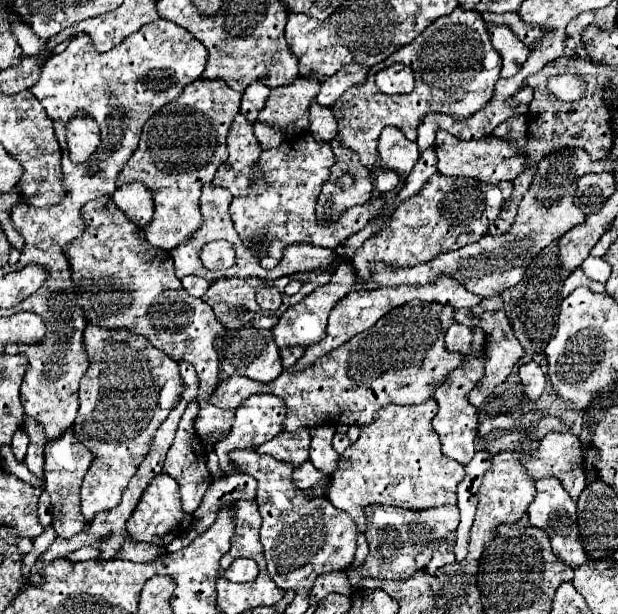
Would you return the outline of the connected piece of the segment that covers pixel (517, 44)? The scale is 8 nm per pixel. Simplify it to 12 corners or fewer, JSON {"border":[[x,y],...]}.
{"border":[[487,23],[491,45],[503,59],[501,77],[513,77],[527,45],[507,25]]}

